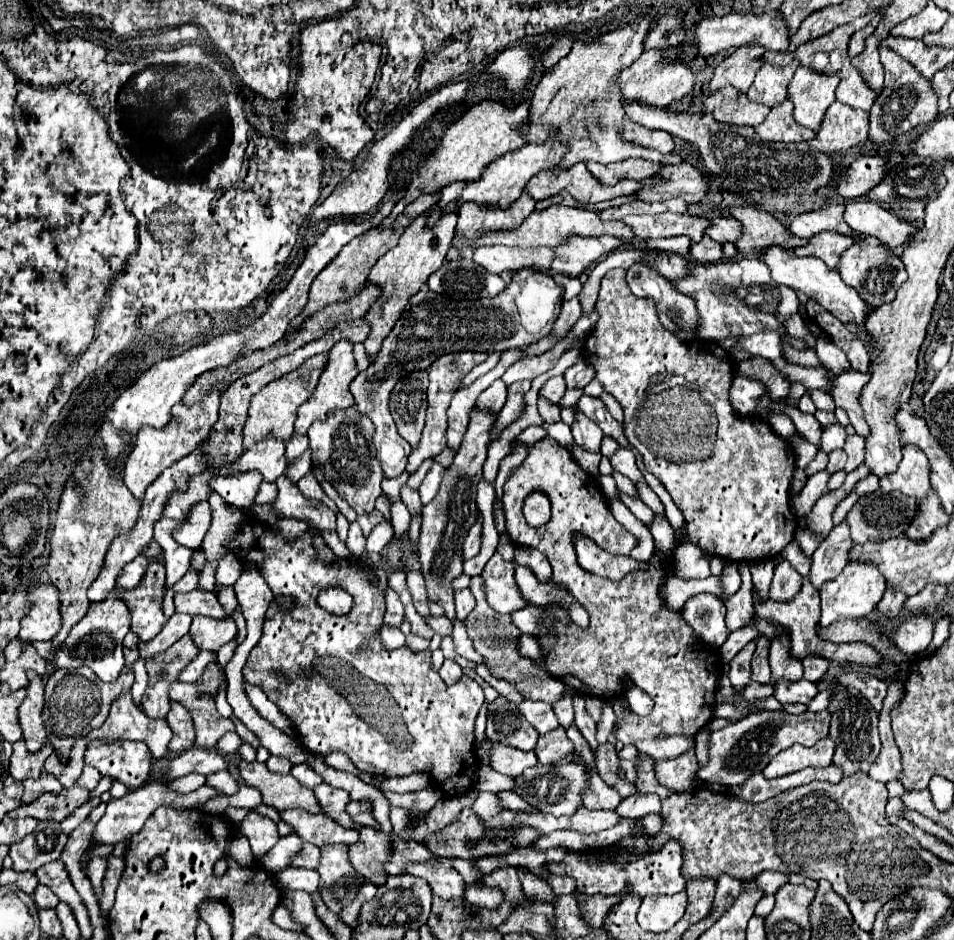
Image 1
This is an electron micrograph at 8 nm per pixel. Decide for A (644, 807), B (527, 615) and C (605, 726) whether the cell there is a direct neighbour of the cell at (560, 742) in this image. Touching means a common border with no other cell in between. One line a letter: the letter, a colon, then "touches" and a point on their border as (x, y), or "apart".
A: apart
B: apart
C: apart

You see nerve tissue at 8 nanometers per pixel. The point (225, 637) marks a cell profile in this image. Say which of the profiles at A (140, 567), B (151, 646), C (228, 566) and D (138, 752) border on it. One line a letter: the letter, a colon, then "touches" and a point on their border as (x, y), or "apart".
A: apart
B: touches (190, 624)
C: apart
D: apart

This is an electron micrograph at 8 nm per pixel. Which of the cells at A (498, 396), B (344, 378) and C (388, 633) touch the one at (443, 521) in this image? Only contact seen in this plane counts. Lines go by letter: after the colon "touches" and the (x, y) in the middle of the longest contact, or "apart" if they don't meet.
A: touches (485, 410)
B: apart
C: apart

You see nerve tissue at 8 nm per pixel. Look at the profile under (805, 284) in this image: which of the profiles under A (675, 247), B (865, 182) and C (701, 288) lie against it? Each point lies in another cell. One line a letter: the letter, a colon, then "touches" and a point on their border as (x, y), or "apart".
A: apart
B: apart
C: touches (772, 278)

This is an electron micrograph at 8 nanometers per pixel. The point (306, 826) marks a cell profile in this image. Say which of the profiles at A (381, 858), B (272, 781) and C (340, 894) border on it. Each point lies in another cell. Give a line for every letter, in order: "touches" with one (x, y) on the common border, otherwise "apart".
A: touches (356, 840)
B: touches (304, 809)
C: touches (335, 843)

